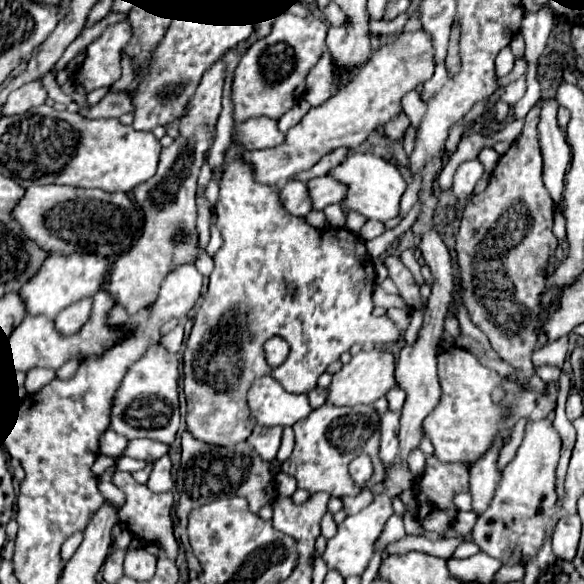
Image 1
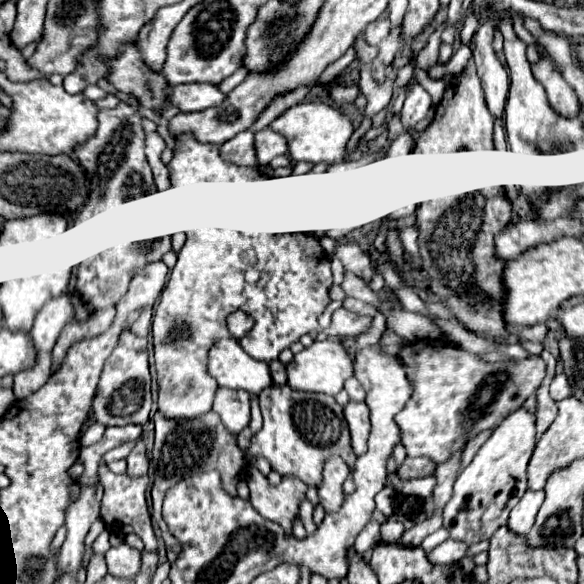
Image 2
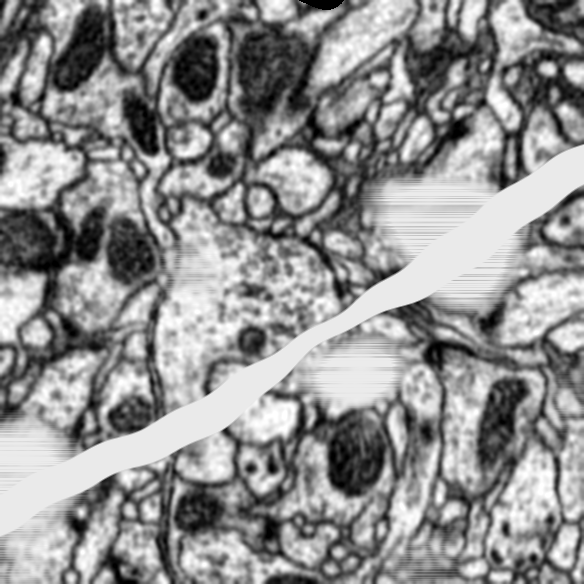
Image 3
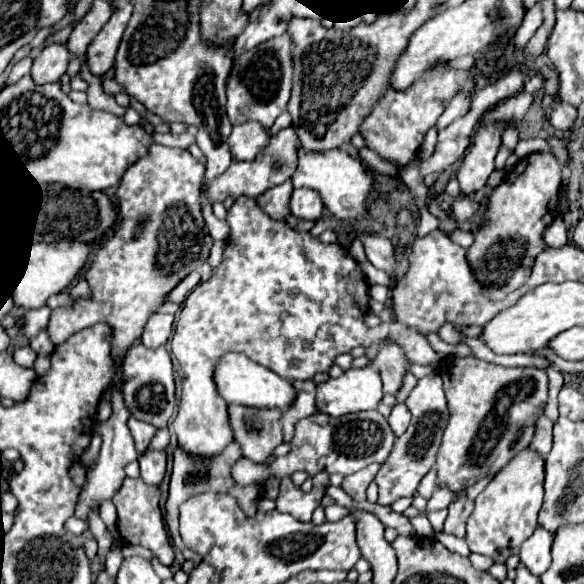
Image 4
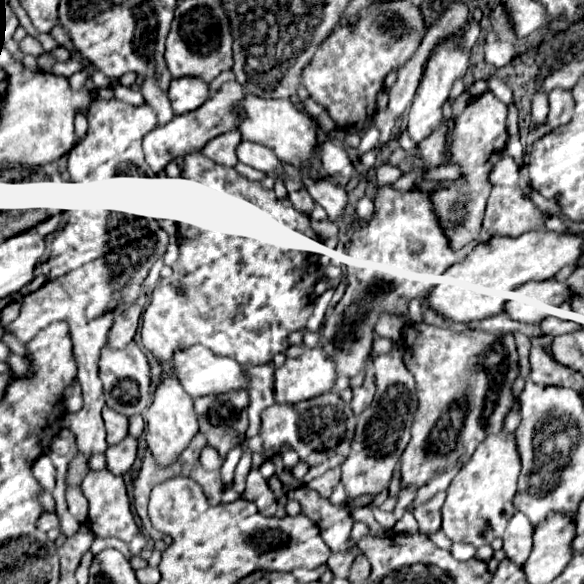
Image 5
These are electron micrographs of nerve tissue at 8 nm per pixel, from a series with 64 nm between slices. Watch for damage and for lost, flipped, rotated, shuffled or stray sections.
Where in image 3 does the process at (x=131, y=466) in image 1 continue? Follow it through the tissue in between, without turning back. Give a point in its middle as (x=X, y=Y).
(x=154, y=485)

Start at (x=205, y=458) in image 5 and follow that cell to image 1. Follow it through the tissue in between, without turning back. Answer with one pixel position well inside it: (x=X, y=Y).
(x=325, y=442)

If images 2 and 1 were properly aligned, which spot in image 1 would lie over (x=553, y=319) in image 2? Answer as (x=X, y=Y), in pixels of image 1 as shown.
(x=571, y=339)

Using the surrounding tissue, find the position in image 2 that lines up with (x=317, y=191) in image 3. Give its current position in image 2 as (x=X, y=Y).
(x=326, y=144)

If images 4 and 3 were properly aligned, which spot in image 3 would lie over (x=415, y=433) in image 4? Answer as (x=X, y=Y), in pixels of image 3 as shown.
(x=414, y=443)

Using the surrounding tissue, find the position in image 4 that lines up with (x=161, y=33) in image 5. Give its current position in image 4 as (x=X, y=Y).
(x=219, y=82)

